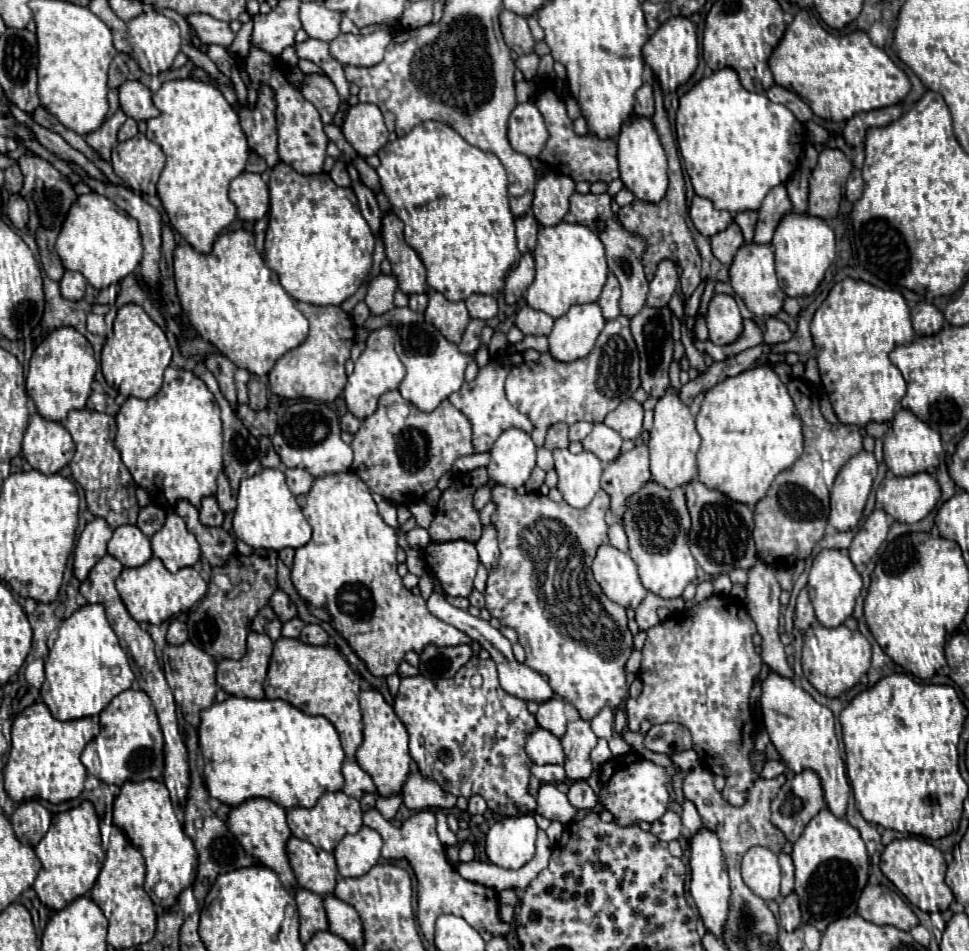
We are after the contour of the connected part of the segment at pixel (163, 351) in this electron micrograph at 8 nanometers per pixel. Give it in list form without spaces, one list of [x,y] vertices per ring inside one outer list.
[[[123,305],[113,323],[112,339],[107,339],[101,351],[101,371],[109,387],[125,397],[149,399],[163,383],[163,371],[171,363],[171,347],[163,329],[139,305]]]

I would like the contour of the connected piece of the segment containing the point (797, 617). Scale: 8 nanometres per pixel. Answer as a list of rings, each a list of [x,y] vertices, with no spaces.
[[[805,589],[797,597],[797,609],[793,615],[793,623],[795,623],[797,631],[807,631],[815,623],[815,611],[813,611],[813,605],[811,605]]]

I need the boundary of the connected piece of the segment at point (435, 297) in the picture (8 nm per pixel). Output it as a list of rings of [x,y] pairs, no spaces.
[[[433,293],[429,297],[425,319],[431,321],[445,339],[457,345],[461,343],[461,337],[469,325],[469,313],[465,303],[463,301],[451,303],[441,293]]]

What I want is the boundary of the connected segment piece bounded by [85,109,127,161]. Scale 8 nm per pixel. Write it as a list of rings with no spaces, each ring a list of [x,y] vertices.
[[[119,109],[113,117],[109,117],[97,131],[85,135],[89,147],[93,147],[101,159],[111,161],[111,149],[117,147],[117,131],[125,123],[125,113]]]

